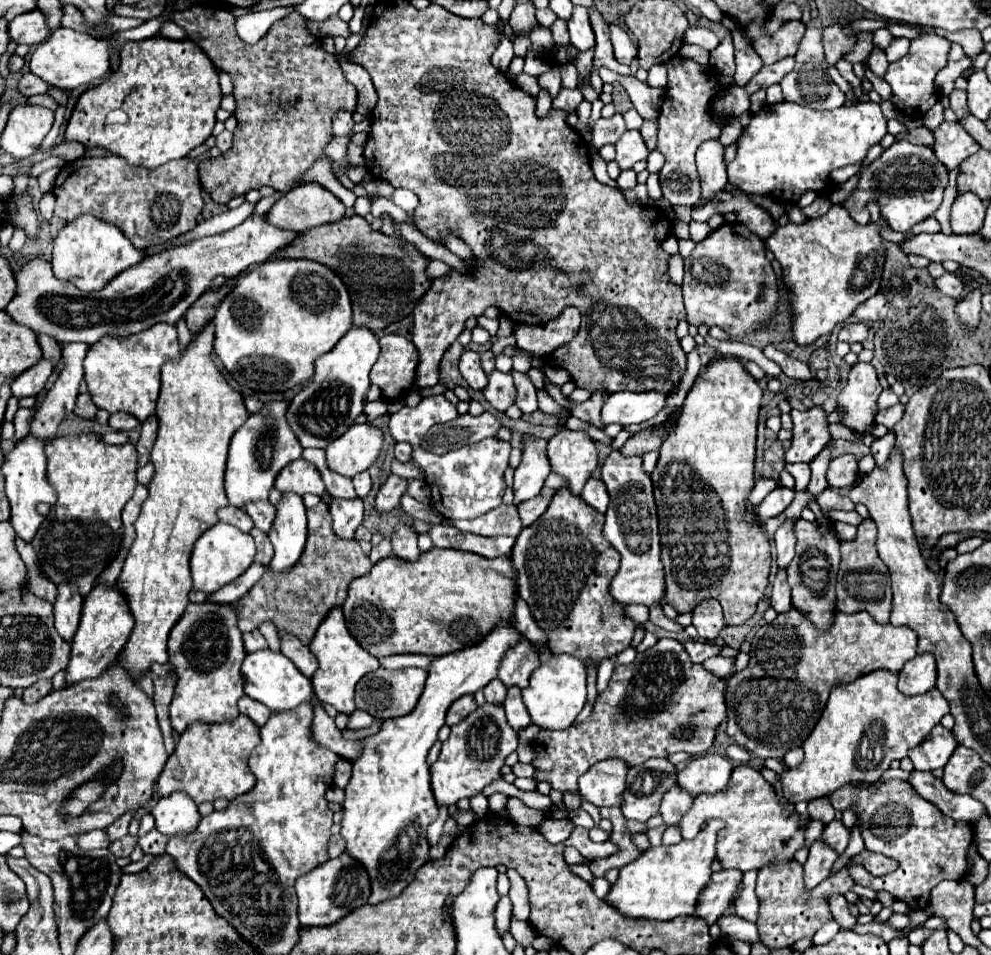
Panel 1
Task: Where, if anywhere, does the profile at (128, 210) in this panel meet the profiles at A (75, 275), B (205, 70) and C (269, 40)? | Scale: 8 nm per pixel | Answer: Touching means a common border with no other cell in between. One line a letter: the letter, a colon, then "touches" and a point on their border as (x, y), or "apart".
A: touches (112, 224)
B: touches (145, 166)
C: touches (198, 177)

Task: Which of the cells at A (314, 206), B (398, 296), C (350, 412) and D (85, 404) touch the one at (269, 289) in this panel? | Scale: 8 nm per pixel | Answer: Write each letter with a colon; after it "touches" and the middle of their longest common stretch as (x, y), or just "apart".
A: apart
B: touches (334, 272)
C: touches (326, 353)
D: apart

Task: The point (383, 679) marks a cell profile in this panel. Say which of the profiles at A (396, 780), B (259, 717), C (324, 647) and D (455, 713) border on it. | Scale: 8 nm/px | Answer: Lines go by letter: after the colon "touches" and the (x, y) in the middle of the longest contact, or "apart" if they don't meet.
A: touches (416, 703)
B: apart
C: touches (356, 685)
D: apart

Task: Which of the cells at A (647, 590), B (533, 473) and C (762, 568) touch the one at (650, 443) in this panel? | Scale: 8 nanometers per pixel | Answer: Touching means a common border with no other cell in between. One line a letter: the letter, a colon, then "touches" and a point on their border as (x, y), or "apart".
A: touches (628, 455)
B: apart
C: touches (661, 440)

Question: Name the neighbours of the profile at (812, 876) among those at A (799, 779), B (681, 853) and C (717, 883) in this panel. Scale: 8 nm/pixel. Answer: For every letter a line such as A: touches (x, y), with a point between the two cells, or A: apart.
A: apart
B: apart
C: apart

